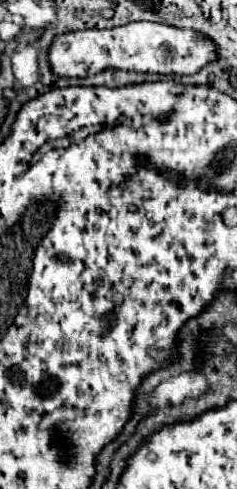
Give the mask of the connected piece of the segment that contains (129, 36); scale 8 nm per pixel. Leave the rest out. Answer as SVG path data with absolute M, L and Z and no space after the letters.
M129 22L109 30L77 30L61 34L53 40L49 62L57 76L83 78L103 70L127 70L143 74L195 74L217 58L215 46L197 32L171 28L159 22Z

